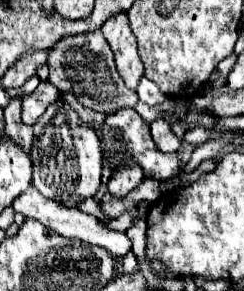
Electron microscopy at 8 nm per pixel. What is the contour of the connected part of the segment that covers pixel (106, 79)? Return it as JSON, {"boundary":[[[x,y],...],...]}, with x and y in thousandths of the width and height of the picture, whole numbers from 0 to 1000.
{"boundary":[[[410,107],[254,127],[205,168],[197,230],[205,230],[205,265],[197,265],[205,285],[221,285],[254,320],[295,320],[320,354],[336,354],[385,381],[451,395],[451,388],[475,388],[484,368],[549,368],[566,354],[566,340],[557,340],[566,326],[541,306],[516,306],[516,292],[467,223],[459,168]]]}

